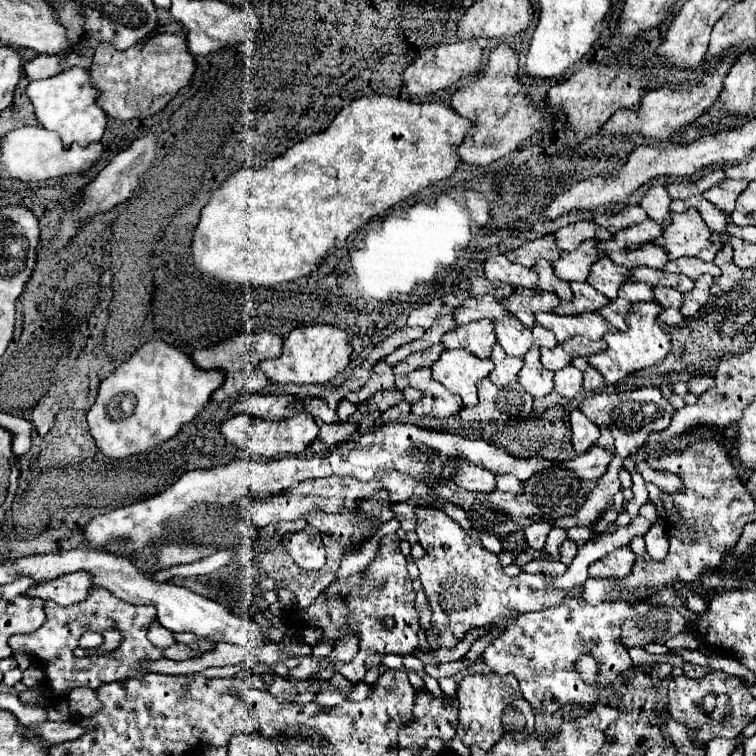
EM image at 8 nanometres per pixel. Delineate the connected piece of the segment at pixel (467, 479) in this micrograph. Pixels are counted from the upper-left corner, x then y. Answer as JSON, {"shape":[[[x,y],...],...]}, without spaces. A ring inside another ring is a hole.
{"shape":[[[459,462],[455,466],[445,466],[445,478],[453,478],[459,488],[473,492],[493,492],[497,490],[497,476],[485,468],[473,466],[469,462]]]}

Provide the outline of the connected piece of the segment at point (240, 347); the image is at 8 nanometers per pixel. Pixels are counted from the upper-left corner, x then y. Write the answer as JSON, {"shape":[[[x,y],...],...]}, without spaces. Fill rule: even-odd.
{"shape":[[[247,330],[239,336],[229,338],[227,342],[221,342],[221,344],[213,346],[213,348],[195,350],[193,352],[193,362],[195,362],[197,368],[201,368],[201,370],[215,368],[215,370],[221,370],[225,374],[223,386],[211,396],[211,400],[217,402],[219,406],[223,402],[237,402],[237,398],[241,398],[241,394],[245,394],[245,390],[247,390],[247,376],[253,376],[253,380],[255,380],[257,372],[259,372],[258,365],[261,361],[278,358],[282,352],[283,340],[285,338],[275,336],[273,332],[267,332],[267,330]],[[265,352],[269,352],[269,358],[265,356]]]}

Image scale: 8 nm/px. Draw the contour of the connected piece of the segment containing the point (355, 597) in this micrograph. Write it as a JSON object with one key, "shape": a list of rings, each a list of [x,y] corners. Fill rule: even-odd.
{"shape":[[[397,534],[383,536],[377,556],[363,572],[331,582],[309,608],[289,610],[289,620],[293,628],[299,626],[299,628],[321,630],[323,636],[319,642],[337,642],[337,640],[343,640],[347,634],[359,638],[359,652],[351,662],[329,666],[329,670],[341,672],[353,684],[363,680],[367,672],[365,660],[369,656],[383,656],[389,652],[399,656],[413,654],[413,634],[419,632],[419,618],[413,608],[415,590],[411,586],[411,578],[407,574],[405,564],[407,560],[399,550]],[[383,616],[393,616],[395,628],[391,630],[383,628],[381,624]]]}

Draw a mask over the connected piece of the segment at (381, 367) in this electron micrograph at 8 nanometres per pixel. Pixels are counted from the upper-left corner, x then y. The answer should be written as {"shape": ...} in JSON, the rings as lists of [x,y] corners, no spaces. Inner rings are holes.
{"shape":[[[379,360],[373,368],[373,376],[369,378],[369,382],[359,390],[359,392],[351,392],[347,394],[347,400],[351,402],[365,402],[367,398],[371,398],[375,392],[379,390],[387,390],[387,388],[393,388],[395,386],[395,374],[393,374],[393,366],[387,364],[385,360]]]}

